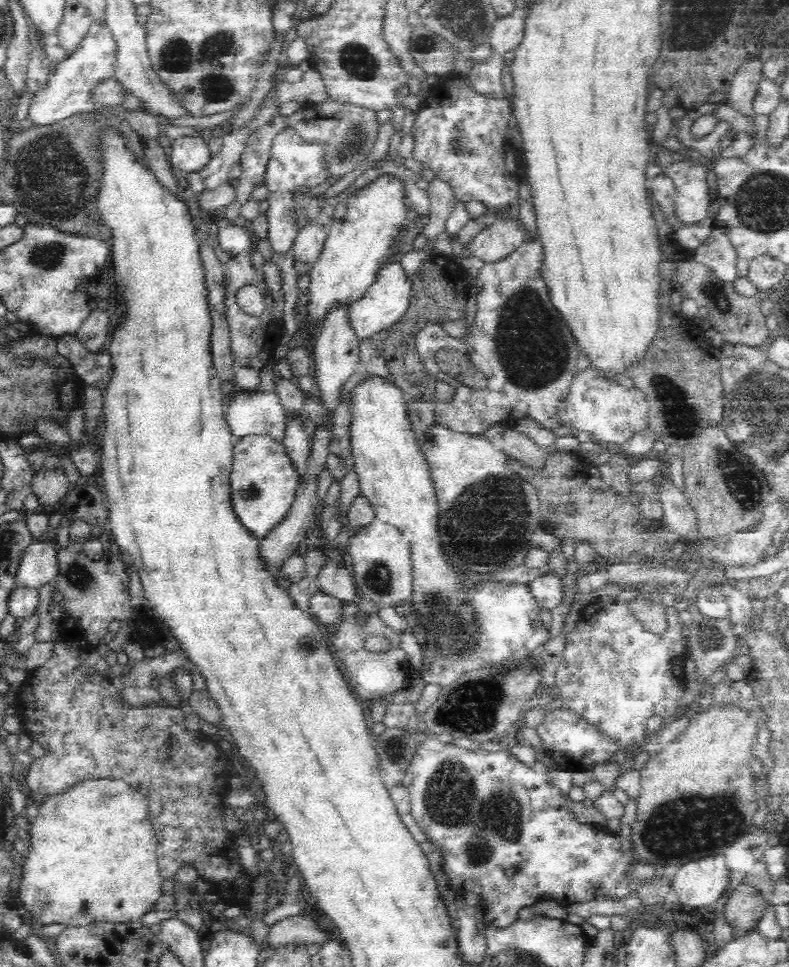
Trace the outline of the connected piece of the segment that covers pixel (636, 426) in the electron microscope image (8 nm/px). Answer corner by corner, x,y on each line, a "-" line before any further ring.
586,368
575,375
567,402
559,413
560,422
574,430
590,432
601,444
613,442
621,445
630,441
636,434
650,429
649,405
642,392
637,388
612,385
597,377
592,368

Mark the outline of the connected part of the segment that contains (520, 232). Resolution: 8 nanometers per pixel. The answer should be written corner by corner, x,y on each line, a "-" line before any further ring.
496,219
492,224
482,226
482,230
474,237
468,248
485,264
498,262
524,243
526,236
527,230
520,227
516,219

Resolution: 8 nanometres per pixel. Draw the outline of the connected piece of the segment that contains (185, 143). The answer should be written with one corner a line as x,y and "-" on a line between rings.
184,135
172,139
169,157
175,173
199,172
212,158
208,150
207,136

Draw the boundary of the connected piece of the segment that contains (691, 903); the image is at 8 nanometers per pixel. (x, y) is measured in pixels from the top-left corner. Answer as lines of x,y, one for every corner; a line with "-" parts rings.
724,853
712,856
712,858
700,858
690,864
684,864
676,874
673,874
672,900
678,900
680,904
688,908
702,908
712,906
718,902
731,884
731,872
726,866

